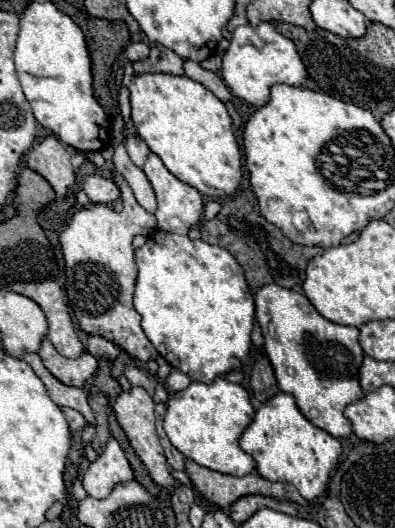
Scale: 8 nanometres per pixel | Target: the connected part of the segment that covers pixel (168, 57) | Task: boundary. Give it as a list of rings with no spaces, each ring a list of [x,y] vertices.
[[[156,43],[150,49],[148,59],[144,59],[142,63],[134,63],[134,71],[136,73],[172,73],[172,75],[184,75],[182,63],[184,61],[172,49]]]

